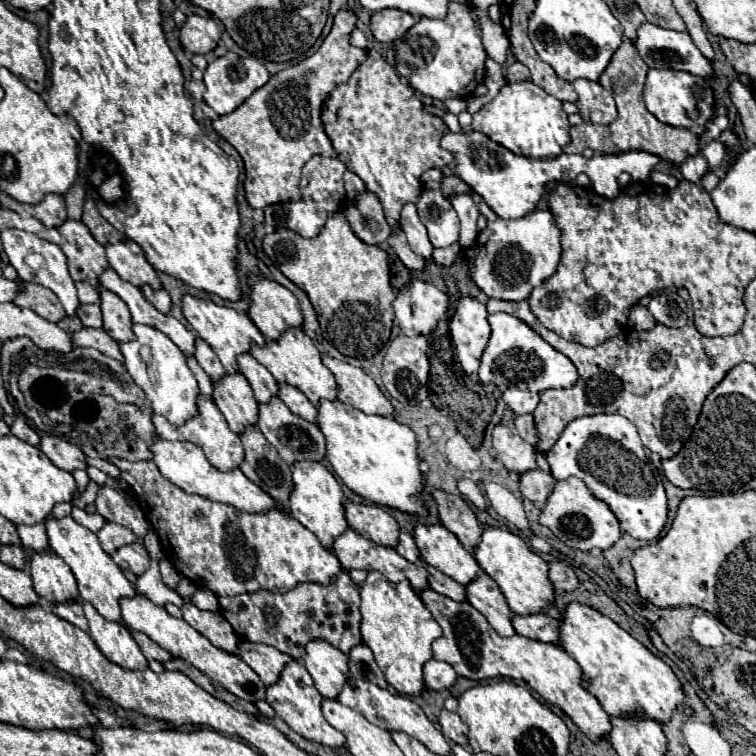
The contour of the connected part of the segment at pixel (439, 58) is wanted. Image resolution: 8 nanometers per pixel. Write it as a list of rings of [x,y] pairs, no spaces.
[[[450,3],[448,5],[448,15],[444,19],[428,19],[422,17],[414,27],[406,31],[402,39],[396,39],[392,47],[386,49],[386,61],[398,71],[402,79],[408,81],[408,85],[416,91],[420,91],[424,97],[432,99],[466,99],[474,95],[476,87],[484,81],[484,61],[486,61],[486,51],[482,47],[482,29],[476,13],[472,11],[470,5],[462,3]]]

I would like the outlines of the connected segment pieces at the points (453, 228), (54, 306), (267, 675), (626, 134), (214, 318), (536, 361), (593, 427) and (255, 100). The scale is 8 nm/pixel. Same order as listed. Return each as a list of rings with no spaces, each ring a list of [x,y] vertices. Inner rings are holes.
[[[424,189],[416,207],[434,247],[448,247],[458,241],[460,221],[450,201],[438,189]]]
[[[26,283],[24,289],[16,295],[14,303],[18,307],[28,307],[28,309],[36,311],[46,321],[58,323],[60,319],[66,317],[66,311],[62,309],[58,297],[50,289],[36,285],[36,283]]]
[[[242,641],[238,645],[238,655],[242,657],[242,661],[246,661],[264,681],[264,685],[274,685],[282,673],[282,669],[286,667],[286,663],[292,661],[290,655],[270,647],[270,645],[262,645],[262,643],[250,643],[250,641]]]
[[[624,39],[622,45],[612,55],[610,65],[600,77],[600,85],[608,87],[614,93],[616,107],[618,107],[618,119],[610,125],[594,125],[594,123],[582,123],[578,127],[570,129],[570,145],[566,145],[564,153],[582,153],[584,149],[600,151],[600,153],[622,153],[630,149],[644,149],[648,153],[654,153],[662,159],[668,159],[672,163],[682,163],[688,157],[694,157],[700,151],[700,141],[694,131],[690,129],[678,129],[672,125],[660,123],[644,105],[642,99],[642,87],[646,81],[648,65],[638,55],[632,41]]]
[[[186,295],[182,299],[182,303],[184,303],[184,307],[182,307],[184,317],[194,327],[198,337],[212,347],[212,351],[218,355],[218,359],[222,361],[222,365],[226,367],[228,373],[240,373],[240,367],[238,367],[238,361],[236,361],[238,355],[250,353],[250,349],[254,345],[258,345],[258,347],[266,345],[264,335],[258,331],[258,327],[252,323],[252,319],[246,313],[242,315],[242,313],[230,309],[230,307],[220,307],[212,301],[196,299],[196,297],[190,297],[190,295]]]
[[[494,313],[488,315],[488,323],[492,327],[492,335],[480,359],[478,371],[482,383],[494,383],[500,391],[510,385],[516,385],[518,389],[542,393],[546,389],[566,389],[578,381],[574,363],[566,355],[556,351],[552,345],[548,345],[524,321],[508,313]]]
[[[588,415],[566,425],[560,439],[546,453],[554,479],[578,477],[590,493],[604,501],[620,521],[620,529],[634,539],[652,541],[666,525],[666,493],[644,453],[636,427],[622,415]]]
[[[340,9],[334,17],[332,31],[312,57],[278,71],[234,113],[212,121],[216,133],[222,135],[244,161],[244,189],[250,207],[264,209],[266,205],[280,201],[298,201],[300,171],[304,163],[314,155],[336,158],[336,151],[324,131],[322,107],[334,87],[346,83],[348,77],[366,59],[366,51],[350,45],[350,33],[354,31],[356,21],[358,15],[354,11]]]

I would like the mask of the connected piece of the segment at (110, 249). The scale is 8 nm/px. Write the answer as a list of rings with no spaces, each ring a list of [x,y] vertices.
[[[124,239],[116,245],[106,247],[110,267],[128,283],[142,287],[150,285],[152,289],[162,289],[160,279],[154,267],[148,263],[142,247],[130,239]]]

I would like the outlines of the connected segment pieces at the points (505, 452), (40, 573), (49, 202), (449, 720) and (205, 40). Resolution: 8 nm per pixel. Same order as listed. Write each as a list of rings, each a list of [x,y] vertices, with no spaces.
[[[506,425],[494,427],[494,451],[496,457],[504,463],[508,471],[516,471],[518,475],[536,469],[536,451],[530,443],[526,443],[516,431]]]
[[[36,553],[30,561],[30,573],[34,589],[42,599],[50,603],[68,603],[78,599],[74,573],[56,553]]]
[[[50,193],[46,195],[36,207],[34,207],[34,217],[46,225],[46,227],[60,227],[68,215],[66,215],[66,207],[64,207],[64,197]]]
[[[442,709],[440,717],[438,717],[438,723],[440,723],[446,739],[450,739],[450,741],[454,741],[462,747],[468,747],[468,729],[456,713],[450,713],[450,711]]]
[[[190,15],[180,27],[180,43],[190,53],[210,53],[220,41],[220,27],[210,17]]]

